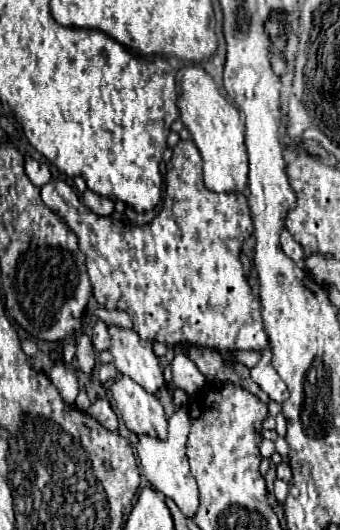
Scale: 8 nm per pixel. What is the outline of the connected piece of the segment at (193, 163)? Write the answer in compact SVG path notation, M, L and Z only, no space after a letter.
M190 139L180 141L174 147L174 155L166 165L166 195L162 211L150 225L124 227L118 221L112 223L110 217L94 215L80 203L78 195L66 181L46 183L42 187L42 201L66 219L70 229L78 235L80 251L86 255L92 287L96 287L98 305L108 311L126 311L140 339L168 345L196 343L218 351L264 351L268 347L260 303L252 295L240 263L240 247L254 229L246 197L240 193L214 193L204 187L202 157Z

